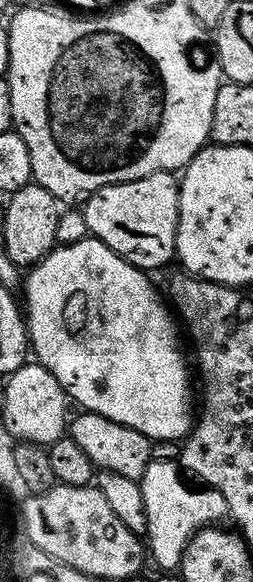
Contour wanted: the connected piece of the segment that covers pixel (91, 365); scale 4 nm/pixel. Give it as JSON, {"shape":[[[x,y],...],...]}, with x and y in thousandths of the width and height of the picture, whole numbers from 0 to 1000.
{"shape":[[[336,409],[289,419],[241,419],[182,435],[162,447],[107,462],[87,481],[95,495],[95,515],[87,509],[87,534],[111,558],[111,588],[123,610],[138,624],[162,625],[253,667],[273,689],[336,708],[403,711],[403,718],[435,718],[451,725],[482,725],[482,732],[530,732],[530,739],[561,739],[609,759],[632,756],[723,758],[727,751],[759,741],[767,727],[767,674],[743,668],[743,632],[727,627],[727,612],[711,607],[711,577],[700,552],[672,534],[668,524],[617,503],[609,490],[585,483],[589,469],[565,460],[534,460],[506,447],[490,447],[435,423],[419,423],[399,412]]]}

